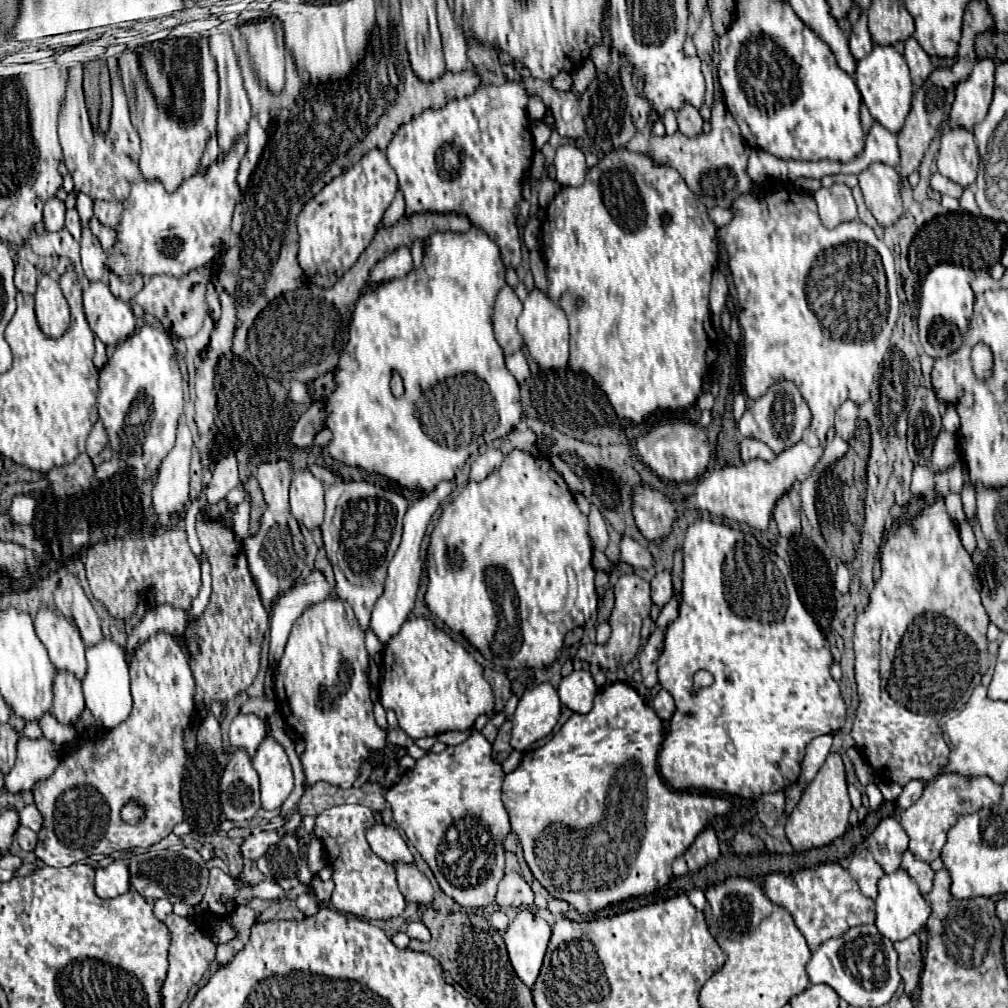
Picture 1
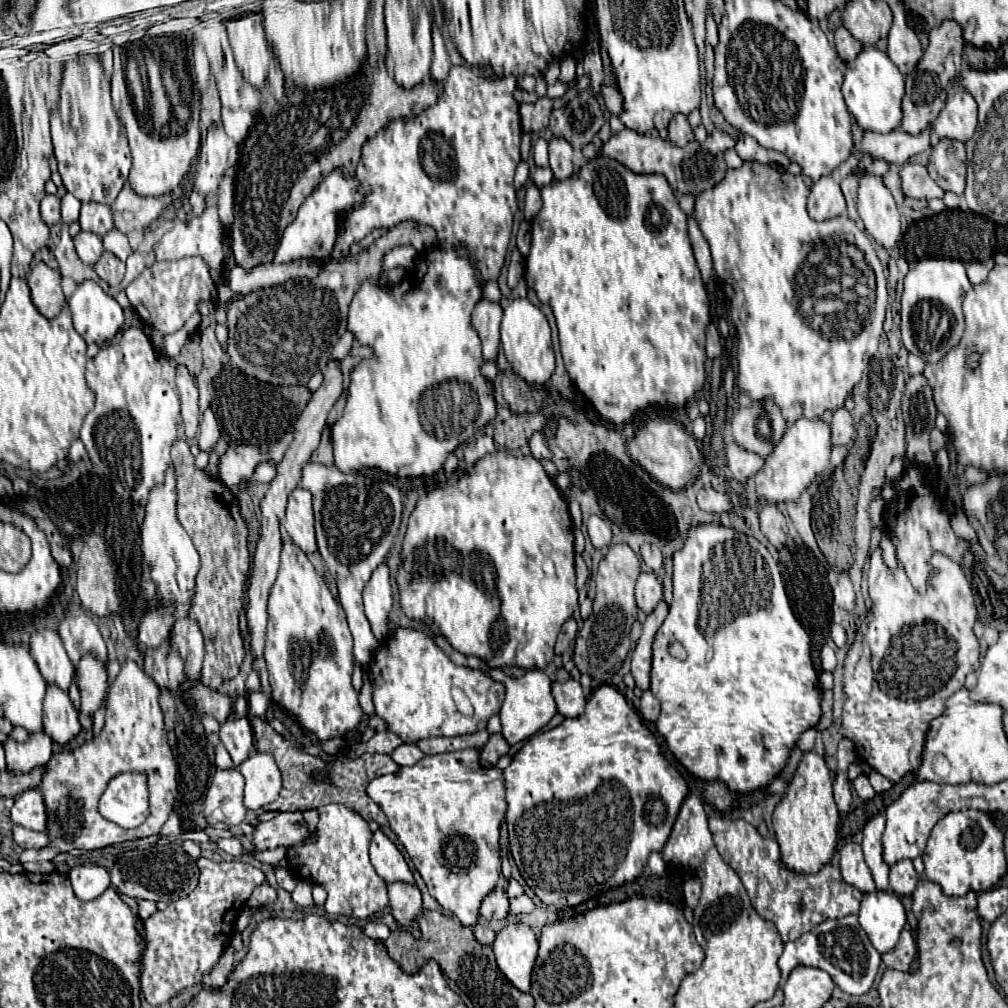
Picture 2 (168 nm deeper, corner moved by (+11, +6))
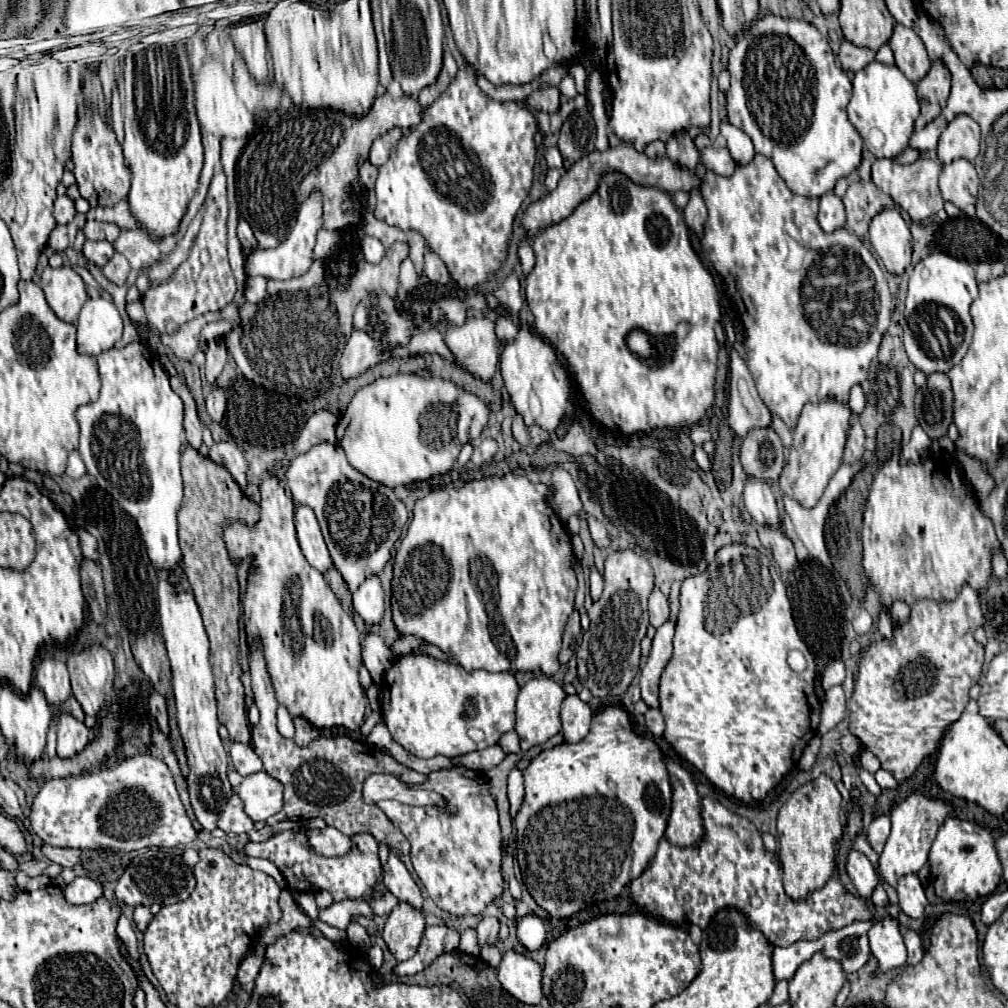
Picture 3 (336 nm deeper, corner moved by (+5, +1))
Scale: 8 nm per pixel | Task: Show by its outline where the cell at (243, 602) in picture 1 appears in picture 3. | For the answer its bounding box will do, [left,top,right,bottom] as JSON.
[177,447,259,743]

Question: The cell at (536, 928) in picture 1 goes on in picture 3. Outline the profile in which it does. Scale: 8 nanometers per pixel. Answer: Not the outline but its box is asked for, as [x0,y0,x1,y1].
[499,949,541,1005]

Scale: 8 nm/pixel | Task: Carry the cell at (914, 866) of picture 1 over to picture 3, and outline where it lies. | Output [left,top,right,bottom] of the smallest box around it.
[897,875,927,917]

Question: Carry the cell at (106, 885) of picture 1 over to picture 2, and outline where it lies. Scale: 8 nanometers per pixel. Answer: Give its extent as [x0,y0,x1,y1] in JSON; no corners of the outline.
[69,864,111,902]

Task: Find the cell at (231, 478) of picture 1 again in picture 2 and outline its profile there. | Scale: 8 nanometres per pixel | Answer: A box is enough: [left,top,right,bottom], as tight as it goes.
[197,408,221,452]

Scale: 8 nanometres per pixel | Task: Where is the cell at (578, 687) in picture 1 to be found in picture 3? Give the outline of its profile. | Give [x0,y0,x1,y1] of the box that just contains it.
[561,695,593,743]

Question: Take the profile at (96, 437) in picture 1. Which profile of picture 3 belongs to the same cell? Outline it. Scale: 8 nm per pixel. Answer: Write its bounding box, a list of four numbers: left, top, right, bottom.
[67,451,87,479]

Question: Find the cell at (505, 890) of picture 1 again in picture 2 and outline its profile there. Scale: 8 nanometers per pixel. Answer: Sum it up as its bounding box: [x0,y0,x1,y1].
[479,890,509,920]

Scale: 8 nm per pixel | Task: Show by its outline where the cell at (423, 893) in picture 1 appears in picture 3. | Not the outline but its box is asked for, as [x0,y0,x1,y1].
[383,901,425,961]

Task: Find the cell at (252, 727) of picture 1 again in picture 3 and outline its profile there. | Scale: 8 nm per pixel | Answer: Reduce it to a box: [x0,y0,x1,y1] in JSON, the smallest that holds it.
[229,743,263,777]

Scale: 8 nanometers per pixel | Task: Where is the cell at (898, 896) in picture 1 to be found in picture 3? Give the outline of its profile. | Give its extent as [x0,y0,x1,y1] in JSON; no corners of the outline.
[869,917,907,971]

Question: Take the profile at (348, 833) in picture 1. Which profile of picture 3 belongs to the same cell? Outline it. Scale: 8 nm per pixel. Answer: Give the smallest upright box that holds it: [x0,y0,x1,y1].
[243,830,399,915]

